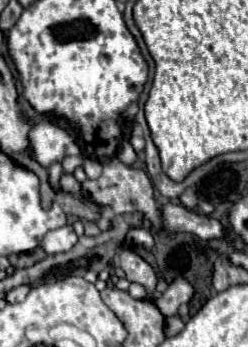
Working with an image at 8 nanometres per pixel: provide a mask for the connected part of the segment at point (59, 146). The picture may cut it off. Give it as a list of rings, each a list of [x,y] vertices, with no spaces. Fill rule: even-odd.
[[[51,121],[37,123],[29,135],[29,141],[33,157],[43,167],[49,167],[53,161],[63,161],[65,155],[81,153],[81,147],[77,145],[75,137],[65,127]]]

